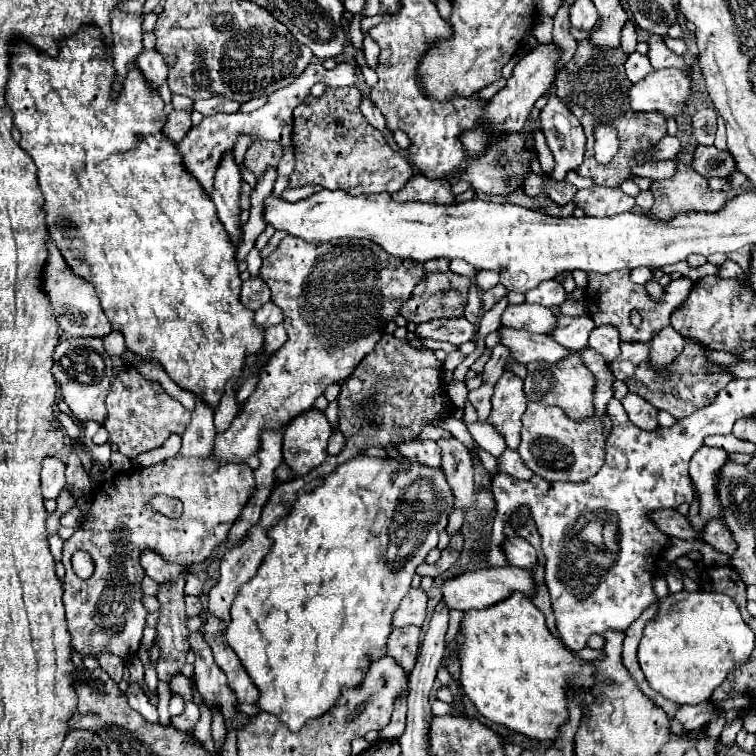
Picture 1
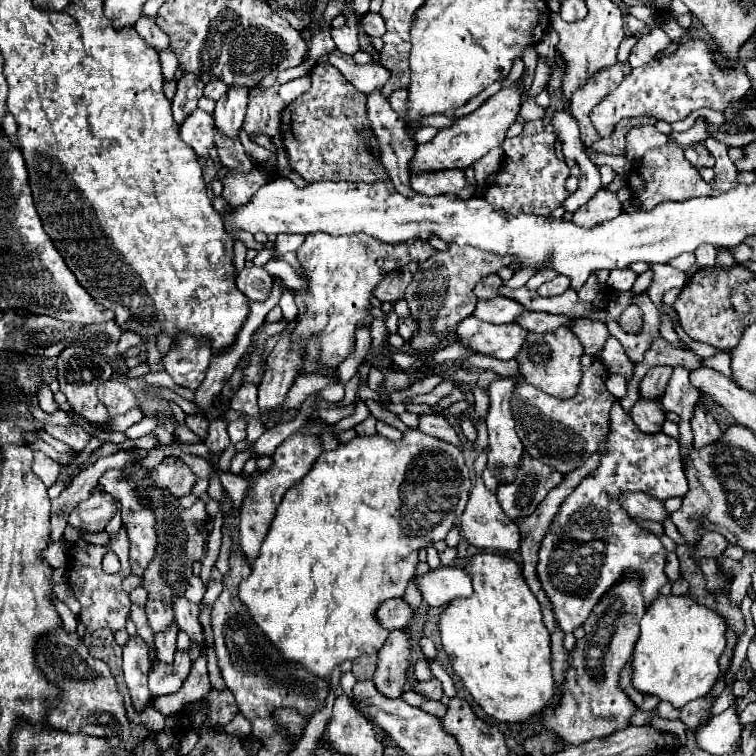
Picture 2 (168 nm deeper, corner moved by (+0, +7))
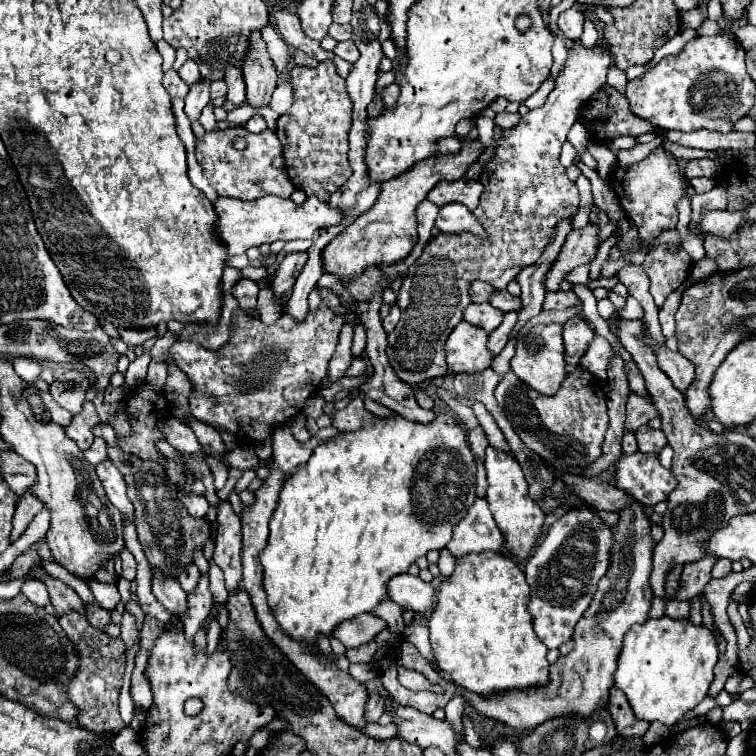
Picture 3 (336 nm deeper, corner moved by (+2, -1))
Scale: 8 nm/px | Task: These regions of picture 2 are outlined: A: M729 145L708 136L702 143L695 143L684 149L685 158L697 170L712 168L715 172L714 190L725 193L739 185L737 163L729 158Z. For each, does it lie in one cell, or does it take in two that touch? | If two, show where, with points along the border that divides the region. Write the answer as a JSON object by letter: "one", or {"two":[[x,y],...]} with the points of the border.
{"A":{"two":[[703,142],[702,144],[713,157],[712,167]]}}

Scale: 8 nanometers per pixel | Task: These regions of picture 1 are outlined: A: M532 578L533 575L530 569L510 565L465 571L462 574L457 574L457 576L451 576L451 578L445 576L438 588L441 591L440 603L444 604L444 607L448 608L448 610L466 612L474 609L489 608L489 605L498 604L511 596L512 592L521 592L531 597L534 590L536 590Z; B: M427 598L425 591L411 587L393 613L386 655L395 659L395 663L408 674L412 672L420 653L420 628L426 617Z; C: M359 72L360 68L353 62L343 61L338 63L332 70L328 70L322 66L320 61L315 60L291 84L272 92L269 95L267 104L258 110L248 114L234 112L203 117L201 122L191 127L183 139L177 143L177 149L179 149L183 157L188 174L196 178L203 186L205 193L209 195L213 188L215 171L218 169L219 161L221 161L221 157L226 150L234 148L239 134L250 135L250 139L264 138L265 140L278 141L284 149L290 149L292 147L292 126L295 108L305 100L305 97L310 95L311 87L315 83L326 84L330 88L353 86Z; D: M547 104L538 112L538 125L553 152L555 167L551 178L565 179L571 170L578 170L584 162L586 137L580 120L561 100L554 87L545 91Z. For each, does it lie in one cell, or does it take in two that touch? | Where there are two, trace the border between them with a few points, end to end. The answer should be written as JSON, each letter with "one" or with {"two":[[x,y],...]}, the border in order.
{"A":"one","B":{"two":[[420,627],[408,625],[392,629]]},"C":"one","D":"one"}

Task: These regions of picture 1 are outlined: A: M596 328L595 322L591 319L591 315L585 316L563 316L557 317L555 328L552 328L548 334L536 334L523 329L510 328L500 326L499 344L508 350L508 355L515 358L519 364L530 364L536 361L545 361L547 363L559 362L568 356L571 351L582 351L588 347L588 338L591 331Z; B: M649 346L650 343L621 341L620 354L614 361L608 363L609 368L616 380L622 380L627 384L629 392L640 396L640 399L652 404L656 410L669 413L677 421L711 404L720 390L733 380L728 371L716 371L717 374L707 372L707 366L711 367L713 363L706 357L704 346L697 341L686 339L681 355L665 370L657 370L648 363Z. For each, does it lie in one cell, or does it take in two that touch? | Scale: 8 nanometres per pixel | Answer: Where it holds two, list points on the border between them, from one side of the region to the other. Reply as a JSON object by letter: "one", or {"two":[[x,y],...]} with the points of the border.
{"A":{"two":[[547,334],[559,343],[571,350]]},"B":"one"}

